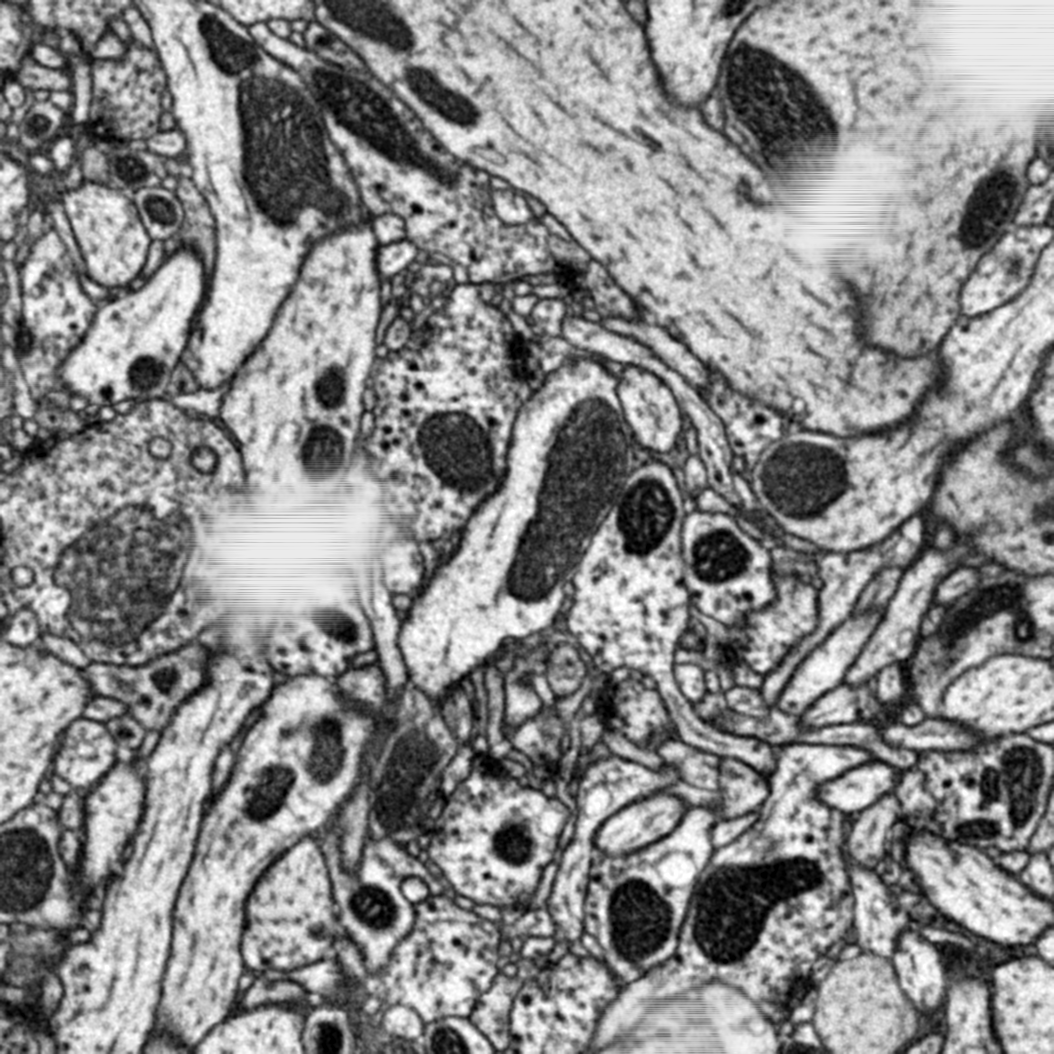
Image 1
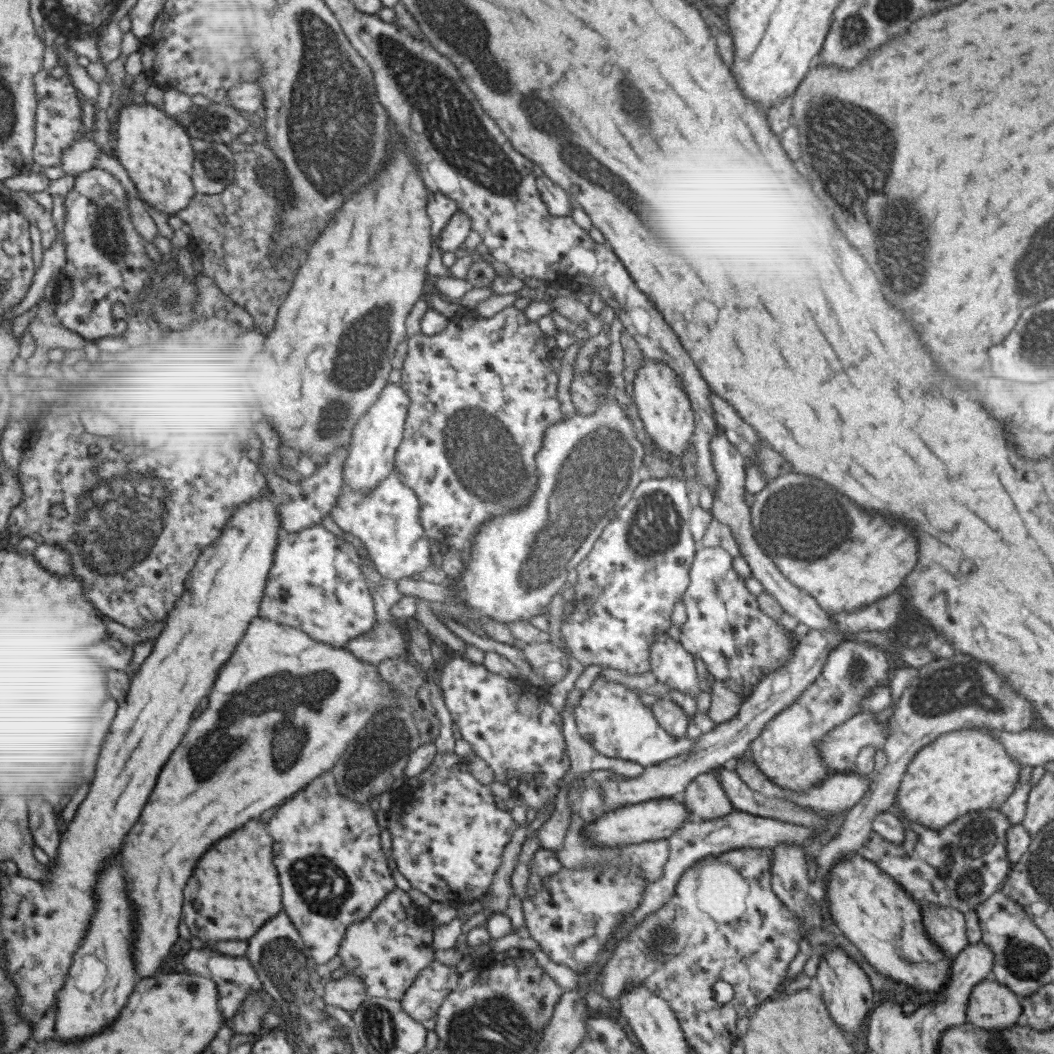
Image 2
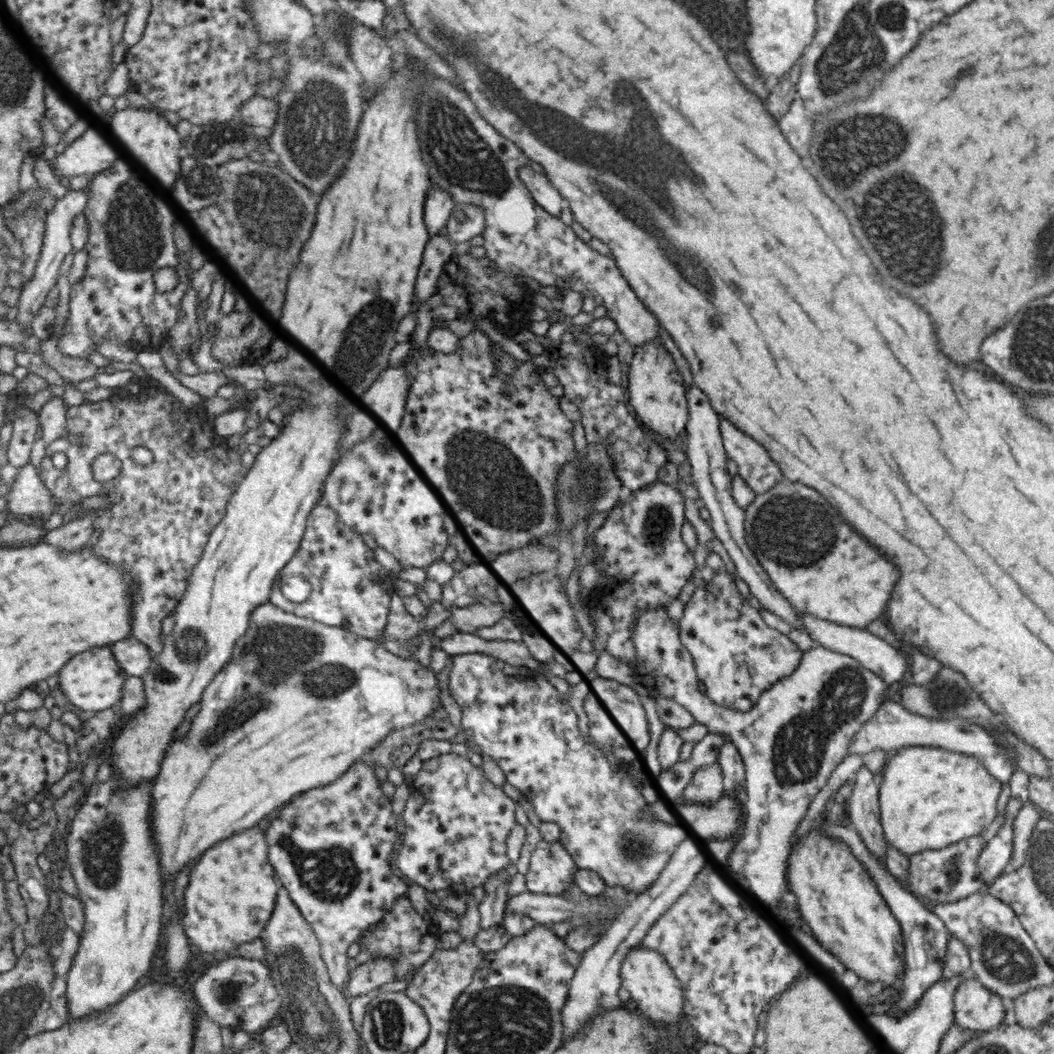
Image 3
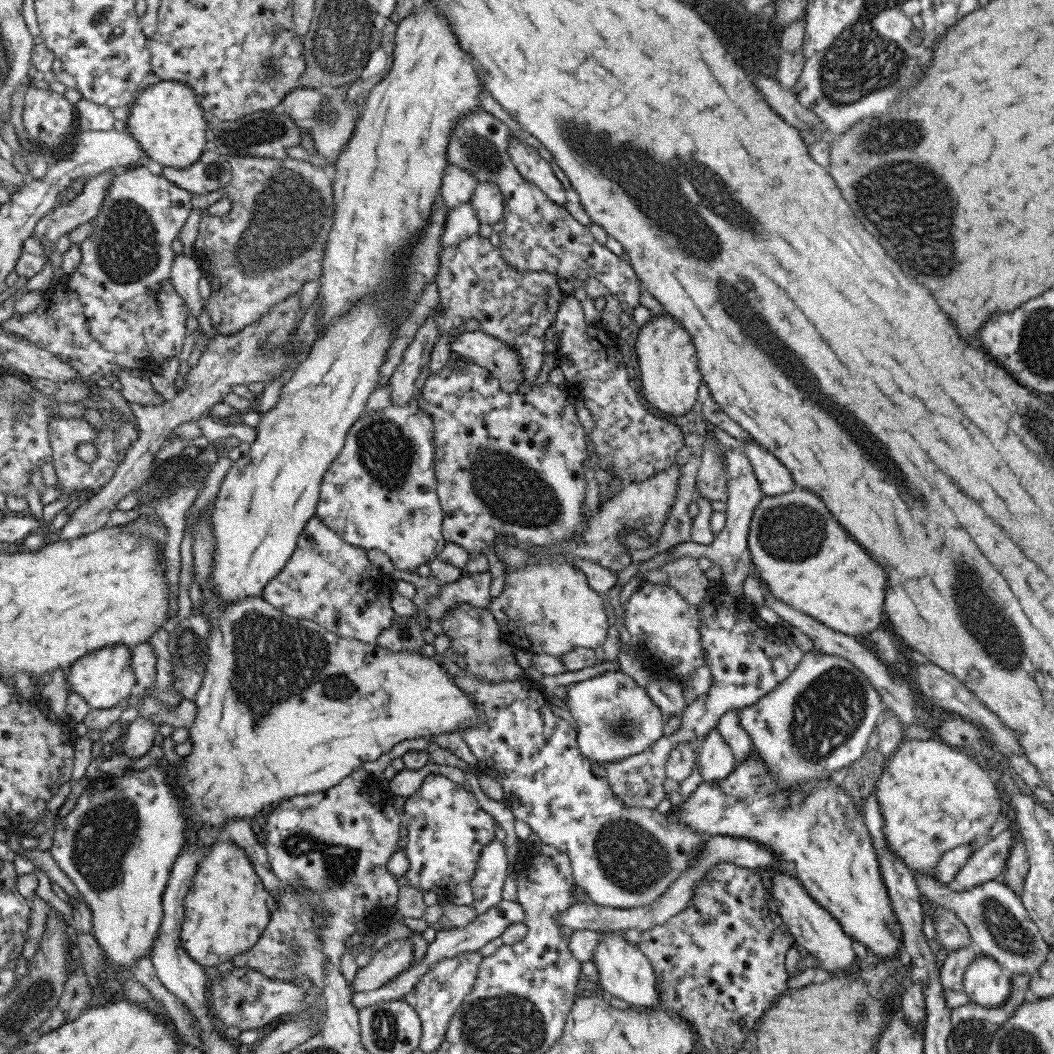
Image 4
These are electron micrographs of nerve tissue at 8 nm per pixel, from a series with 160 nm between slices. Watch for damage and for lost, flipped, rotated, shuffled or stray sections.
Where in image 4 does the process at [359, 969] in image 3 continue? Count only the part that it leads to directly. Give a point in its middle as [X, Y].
[387, 963]

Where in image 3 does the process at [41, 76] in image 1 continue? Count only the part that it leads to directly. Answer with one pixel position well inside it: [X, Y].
[141, 5]

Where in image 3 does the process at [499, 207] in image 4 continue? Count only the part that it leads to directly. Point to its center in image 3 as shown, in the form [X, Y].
[467, 221]

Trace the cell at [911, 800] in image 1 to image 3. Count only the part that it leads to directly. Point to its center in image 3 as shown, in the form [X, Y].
[948, 875]

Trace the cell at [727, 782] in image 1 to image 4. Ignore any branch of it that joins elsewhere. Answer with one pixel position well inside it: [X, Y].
[714, 760]

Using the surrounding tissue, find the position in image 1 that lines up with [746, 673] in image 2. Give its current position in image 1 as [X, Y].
[765, 640]

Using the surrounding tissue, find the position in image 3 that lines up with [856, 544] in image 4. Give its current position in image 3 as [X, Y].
[851, 548]

